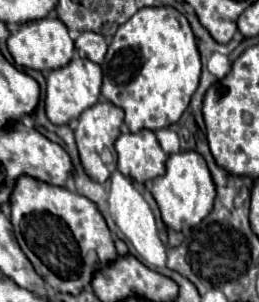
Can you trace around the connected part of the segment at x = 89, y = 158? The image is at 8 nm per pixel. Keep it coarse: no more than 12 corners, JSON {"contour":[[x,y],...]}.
{"contour":[[101,98],[83,110],[75,128],[81,164],[95,182],[113,166],[113,152],[123,110]]}

